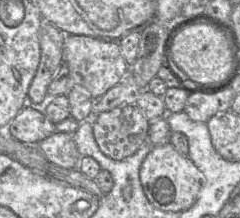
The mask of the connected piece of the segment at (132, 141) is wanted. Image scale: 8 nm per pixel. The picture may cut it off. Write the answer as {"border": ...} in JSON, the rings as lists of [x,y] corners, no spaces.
{"border":[[[136,104],[116,107],[91,120],[99,149],[114,160],[132,156],[149,136],[150,121]]]}

